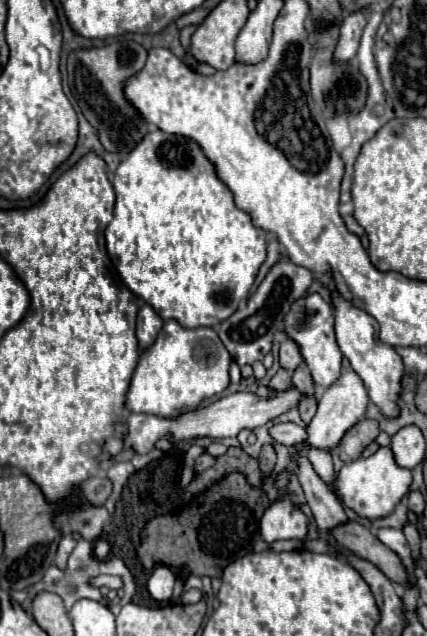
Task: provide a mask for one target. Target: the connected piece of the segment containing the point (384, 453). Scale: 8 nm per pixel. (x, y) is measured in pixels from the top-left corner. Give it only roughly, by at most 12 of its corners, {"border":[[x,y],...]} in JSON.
{"border":[[393,450],[345,464],[343,502],[369,520],[391,514],[409,492],[411,470]]}

